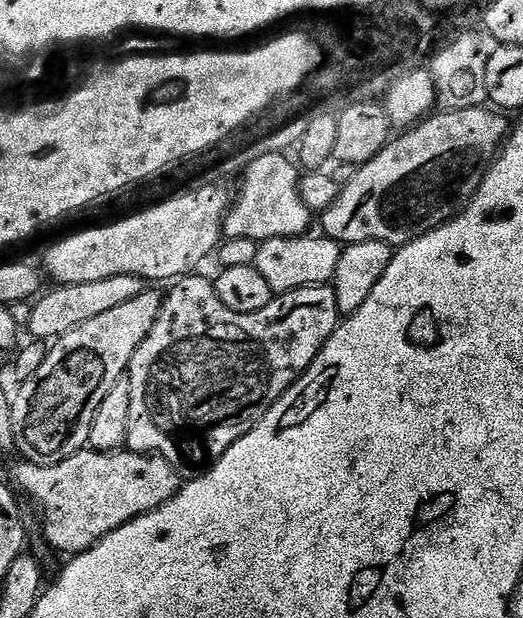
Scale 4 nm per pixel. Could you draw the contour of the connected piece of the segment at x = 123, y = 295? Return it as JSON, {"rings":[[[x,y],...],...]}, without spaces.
{"rings":[[[112,275],[112,279],[96,279],[96,283],[76,283],[75,285],[55,284],[51,293],[43,292],[32,304],[32,315],[28,319],[25,328],[31,333],[31,338],[42,343],[50,343],[59,337],[63,337],[68,331],[80,327],[80,323],[88,323],[88,319],[96,319],[108,311],[113,311],[115,307],[120,307],[128,303],[128,299],[136,299],[144,288],[141,277],[132,275]]]}

